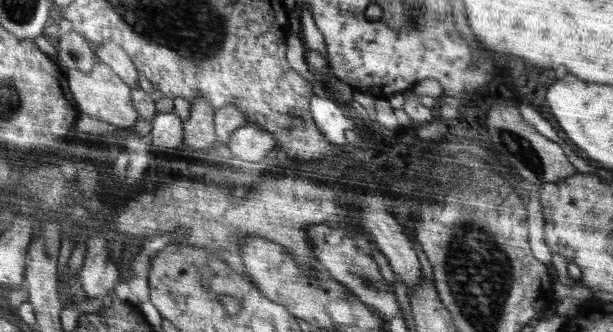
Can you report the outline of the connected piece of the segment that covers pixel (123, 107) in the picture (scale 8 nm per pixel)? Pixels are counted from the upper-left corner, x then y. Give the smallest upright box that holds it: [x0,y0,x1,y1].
[67,61,139,128]

